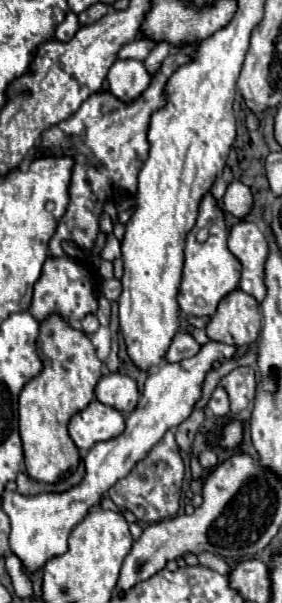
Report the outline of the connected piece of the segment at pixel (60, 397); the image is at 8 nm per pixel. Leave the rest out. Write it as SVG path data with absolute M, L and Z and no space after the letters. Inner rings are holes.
M57 313L41 321L37 349L43 369L19 395L19 431L29 477L55 483L79 465L79 451L67 433L67 423L71 415L85 409L95 399L95 385L103 375L103 361L97 357L89 335L71 327L63 317L57 317Z

